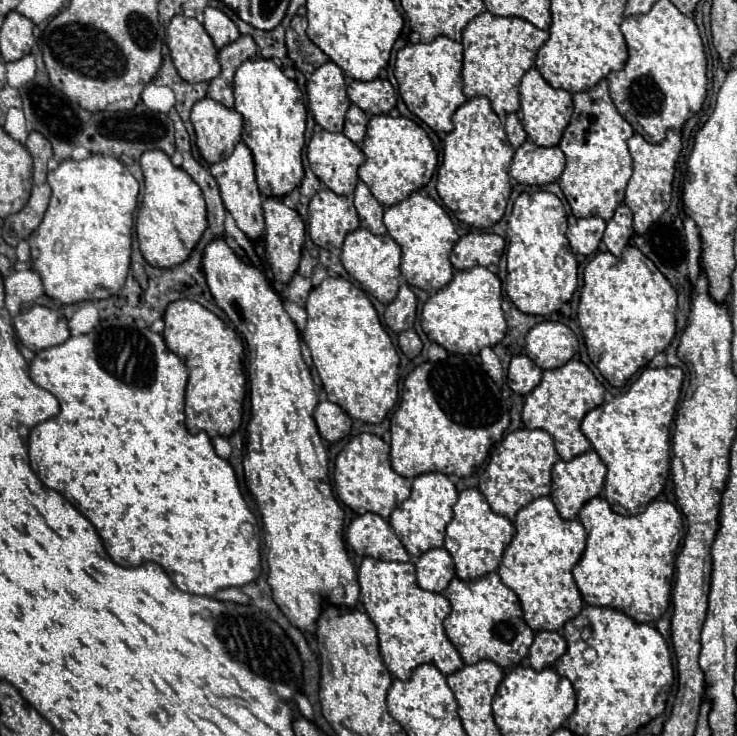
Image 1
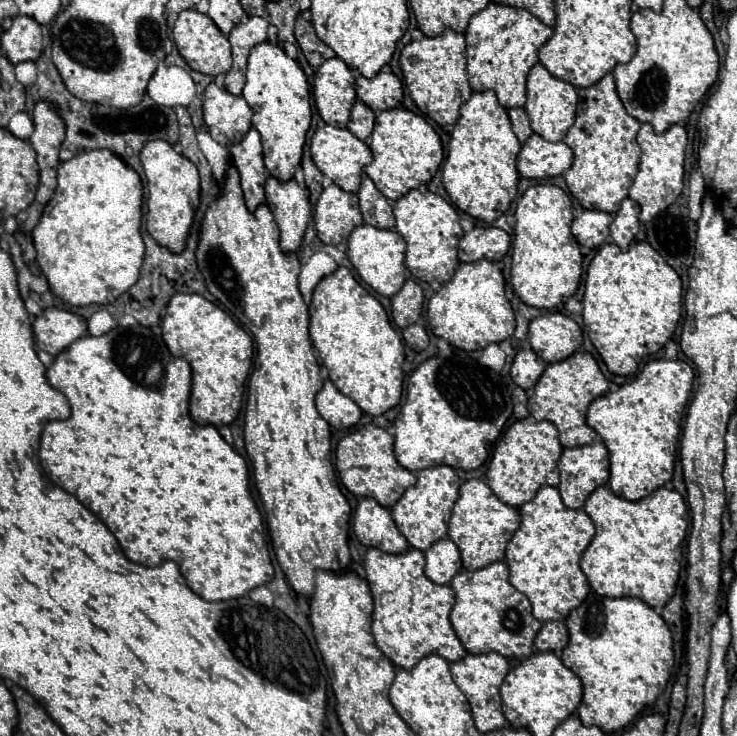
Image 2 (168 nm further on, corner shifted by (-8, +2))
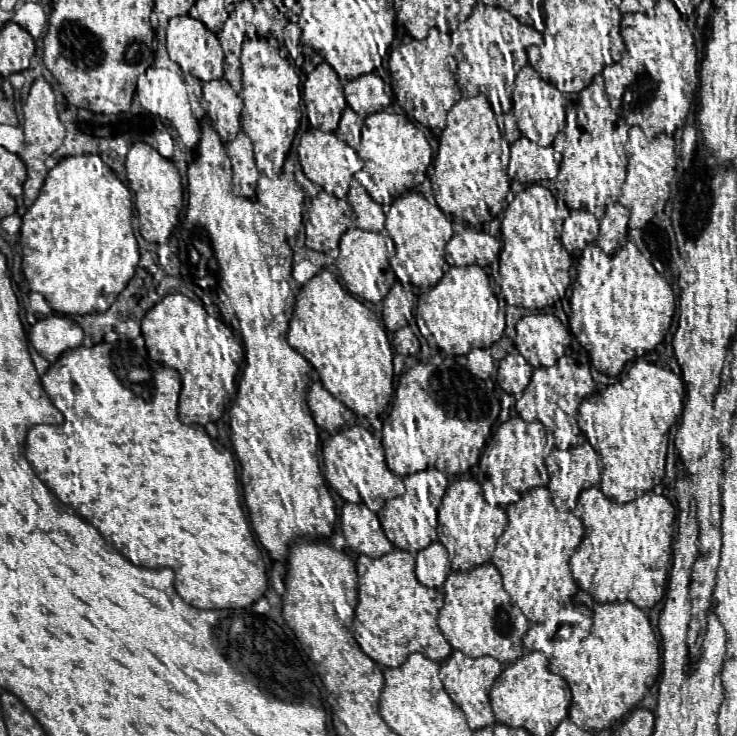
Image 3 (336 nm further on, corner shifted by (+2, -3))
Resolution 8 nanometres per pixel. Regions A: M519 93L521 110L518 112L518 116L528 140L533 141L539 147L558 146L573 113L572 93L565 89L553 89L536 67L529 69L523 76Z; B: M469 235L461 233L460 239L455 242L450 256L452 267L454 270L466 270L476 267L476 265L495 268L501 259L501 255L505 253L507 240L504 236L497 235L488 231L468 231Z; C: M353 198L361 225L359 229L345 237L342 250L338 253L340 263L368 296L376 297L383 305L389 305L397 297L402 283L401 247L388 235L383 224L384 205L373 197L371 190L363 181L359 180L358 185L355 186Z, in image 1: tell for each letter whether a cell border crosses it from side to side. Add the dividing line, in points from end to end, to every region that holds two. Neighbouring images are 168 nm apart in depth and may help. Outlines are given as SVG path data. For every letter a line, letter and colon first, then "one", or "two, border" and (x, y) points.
A: one
B: one
C: two, border (360, 228), (366, 228), (374, 234), (387, 234)

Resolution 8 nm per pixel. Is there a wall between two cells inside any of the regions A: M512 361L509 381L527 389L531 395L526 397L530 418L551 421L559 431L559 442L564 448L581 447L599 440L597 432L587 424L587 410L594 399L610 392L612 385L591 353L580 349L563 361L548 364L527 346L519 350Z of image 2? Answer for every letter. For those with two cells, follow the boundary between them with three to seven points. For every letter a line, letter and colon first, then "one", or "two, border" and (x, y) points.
A: two, border (547, 363), (532, 389), (528, 391)

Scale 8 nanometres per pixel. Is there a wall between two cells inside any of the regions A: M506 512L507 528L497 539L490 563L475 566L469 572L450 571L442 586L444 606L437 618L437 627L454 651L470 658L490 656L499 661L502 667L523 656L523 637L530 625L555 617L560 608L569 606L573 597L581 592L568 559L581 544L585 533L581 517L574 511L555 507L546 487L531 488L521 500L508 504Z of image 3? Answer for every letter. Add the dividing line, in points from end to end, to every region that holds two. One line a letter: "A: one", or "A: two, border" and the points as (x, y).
A: two, border (490, 562), (499, 574), (502, 588), (508, 598), (520, 609), (530, 624)

